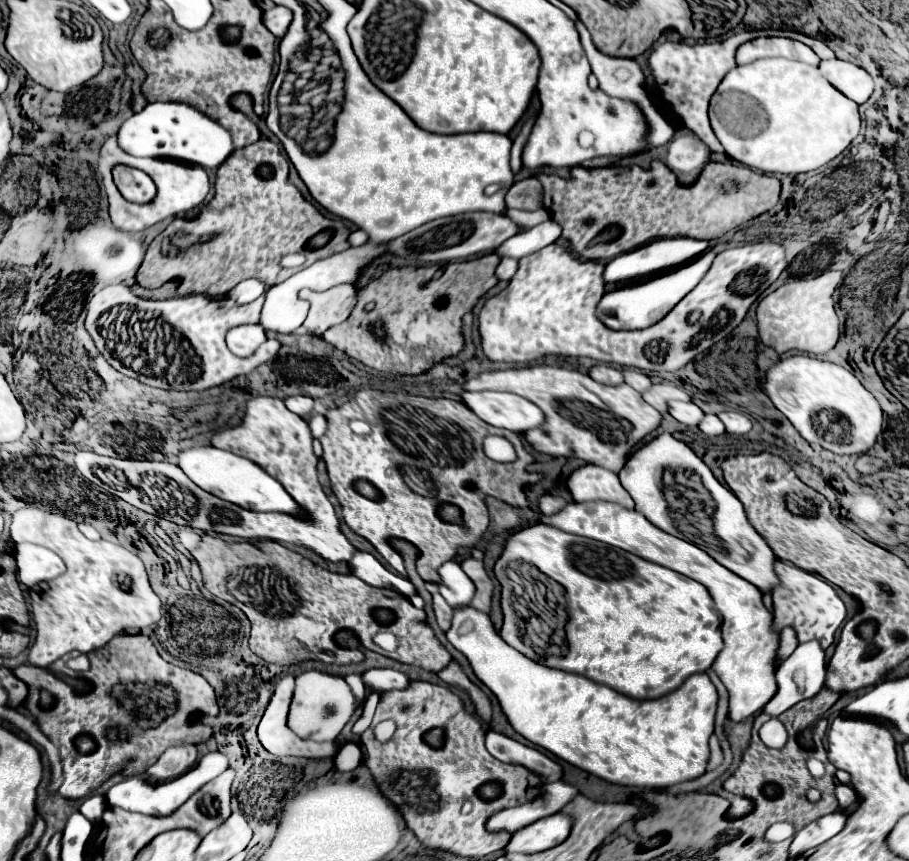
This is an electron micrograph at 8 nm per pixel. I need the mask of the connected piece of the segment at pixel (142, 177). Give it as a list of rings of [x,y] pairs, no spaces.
[[[127,167],[125,169],[126,182],[116,182],[118,190],[124,194],[126,200],[148,204],[154,200],[156,186],[152,179],[141,170]]]

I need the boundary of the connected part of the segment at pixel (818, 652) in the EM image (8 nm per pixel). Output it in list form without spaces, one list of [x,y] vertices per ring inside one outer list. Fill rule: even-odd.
[[[808,640],[808,642],[800,642],[796,646],[796,650],[780,664],[780,668],[776,670],[776,684],[778,690],[772,696],[772,700],[768,702],[768,706],[762,708],[762,712],[770,714],[770,716],[778,716],[784,710],[788,710],[790,706],[814,698],[820,690],[826,688],[826,654],[822,650],[822,646],[818,644],[818,640]]]

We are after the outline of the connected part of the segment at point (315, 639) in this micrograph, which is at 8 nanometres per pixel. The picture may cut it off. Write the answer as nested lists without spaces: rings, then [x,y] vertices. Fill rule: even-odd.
[[[202,534],[202,540],[196,550],[192,550],[192,556],[198,560],[202,576],[204,576],[204,586],[218,598],[238,606],[248,620],[252,622],[252,634],[250,634],[250,650],[258,654],[262,660],[272,662],[272,664],[296,664],[302,660],[322,660],[326,664],[360,664],[364,660],[364,654],[358,648],[346,648],[342,646],[342,632],[350,632],[352,636],[358,638],[358,642],[372,652],[378,652],[382,656],[388,656],[392,660],[398,660],[402,664],[412,664],[430,672],[442,670],[450,660],[450,652],[438,642],[434,636],[432,628],[426,626],[426,614],[424,610],[418,610],[412,606],[412,602],[394,592],[394,590],[380,590],[372,588],[366,582],[362,582],[354,574],[336,574],[326,568],[316,566],[314,562],[306,560],[304,556],[296,554],[294,550],[286,548],[280,542],[272,540],[252,540],[252,542],[224,542],[218,536],[212,534]],[[390,612],[394,616],[392,622],[380,622],[378,616],[384,616]],[[380,630],[392,632],[398,640],[398,648],[394,652],[386,652],[378,648],[372,642],[372,636]]]

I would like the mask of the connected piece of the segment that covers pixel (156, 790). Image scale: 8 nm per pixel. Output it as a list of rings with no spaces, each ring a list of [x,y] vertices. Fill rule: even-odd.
[[[134,776],[124,778],[108,790],[108,804],[148,816],[168,816],[202,786],[204,782],[178,782],[176,778],[162,784],[148,784]],[[180,792],[186,796],[176,796]]]

